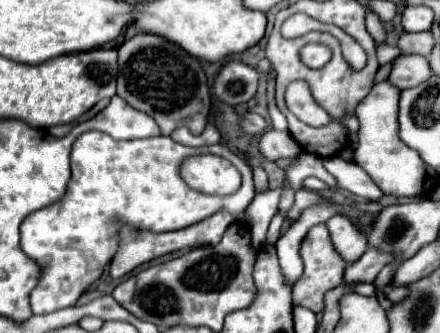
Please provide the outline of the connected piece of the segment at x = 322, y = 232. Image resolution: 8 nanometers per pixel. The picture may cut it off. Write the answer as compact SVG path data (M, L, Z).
M318 224L308 232L308 236L302 240L300 256L304 260L304 274L294 284L294 304L304 306L304 308L312 310L314 314L318 314L324 310L324 294L342 284L344 266L348 266L350 262L342 260L340 254L334 250L324 224Z

